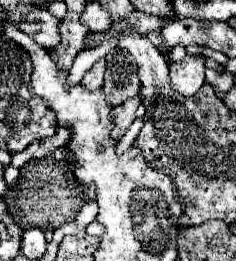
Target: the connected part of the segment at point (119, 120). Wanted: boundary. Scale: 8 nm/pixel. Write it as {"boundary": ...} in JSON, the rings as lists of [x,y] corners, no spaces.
{"boundary":[[[139,95],[137,97],[133,97],[131,101],[127,101],[127,103],[123,103],[121,107],[115,107],[111,113],[113,113],[113,133],[111,133],[111,137],[113,139],[121,139],[121,135],[125,135],[125,131],[129,129],[129,125],[135,121],[135,111],[137,111],[137,105],[139,105],[141,101],[139,101]]]}

